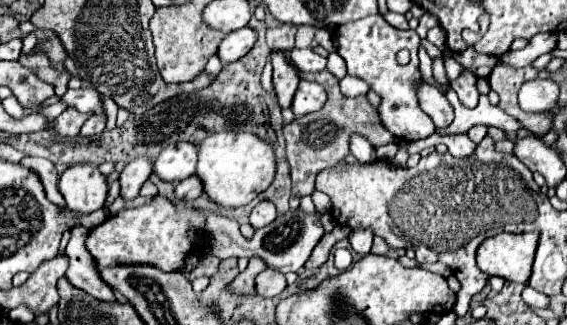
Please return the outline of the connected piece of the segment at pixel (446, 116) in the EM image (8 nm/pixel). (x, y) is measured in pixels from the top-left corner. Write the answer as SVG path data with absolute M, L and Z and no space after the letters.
M420 81L416 83L416 97L418 97L420 109L432 117L436 127L448 127L452 123L454 119L452 105L436 87L428 85L426 81Z

